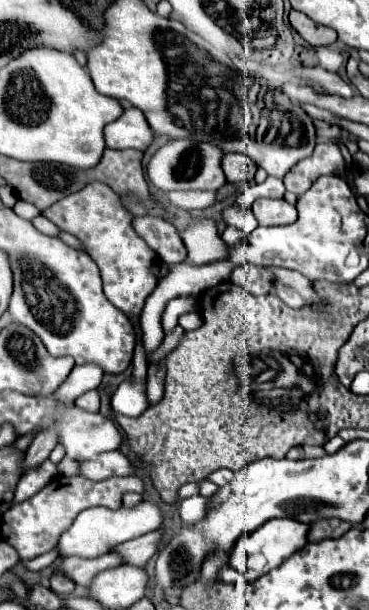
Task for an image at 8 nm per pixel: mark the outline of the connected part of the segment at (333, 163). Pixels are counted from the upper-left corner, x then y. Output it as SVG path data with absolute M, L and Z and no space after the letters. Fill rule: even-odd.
M317 143L311 157L299 161L285 177L287 191L301 195L305 193L317 177L331 175L335 169L341 171L341 177L345 175L345 161L341 157L341 149L335 143Z

